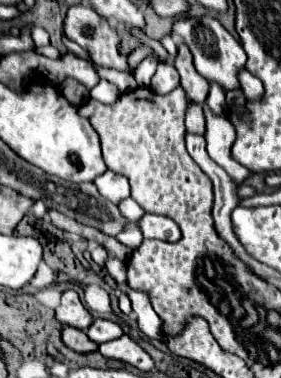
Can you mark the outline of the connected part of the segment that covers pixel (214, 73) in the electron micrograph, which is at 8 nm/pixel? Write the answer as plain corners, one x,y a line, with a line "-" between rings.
202,16
200,20
196,18
178,18
174,20
172,32
182,36
184,44
190,48
192,56
194,56
194,66
196,70
206,78
206,80
214,80
218,84
222,84
226,90
236,90
238,88
238,72
244,68
246,64
246,52
242,48
242,44
212,16

